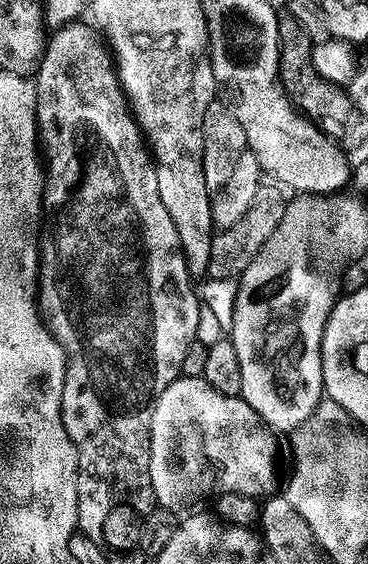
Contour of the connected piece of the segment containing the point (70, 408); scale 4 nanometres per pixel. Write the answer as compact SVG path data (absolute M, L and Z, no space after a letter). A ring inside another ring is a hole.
M74 22L67 24L63 28L58 28L52 33L53 37L48 37L47 43L44 45L41 53L40 61L35 69L35 83L37 86L37 134L39 137L40 147L43 149L43 208L47 213L49 211L49 221L45 224L45 229L41 232L41 240L39 239L39 259L37 262L37 282L35 285L35 308L39 313L40 321L45 325L50 335L55 338L55 342L59 344L65 355L65 381L63 382L63 394L61 395L61 425L65 430L66 435L77 447L78 456L78 471L76 484L76 516L77 528L80 535L91 538L92 541L101 543L103 520L107 518L107 514L119 504L127 504L142 516L149 513L156 507L156 500L154 498L154 490L151 488L150 478L150 422L151 414L153 413L153 404L159 398L159 394L163 394L163 390L167 390L167 386L171 386L171 382L175 382L178 376L181 375L181 367L183 366L183 358L187 354L187 350L198 339L197 327L201 324L201 312L203 316L203 308L199 303L198 293L195 291L194 277L190 276L187 270L187 262L185 255L181 249L179 242L179 233L175 230L175 222L171 222L171 214L167 214L167 206L163 206L163 198L159 198L159 178L157 177L157 165L153 162L153 157L147 147L147 141L140 128L137 127L136 119L131 111L131 105L125 99L125 92L121 89L121 81L117 78L117 69L115 61L111 55L110 49L107 47L106 41L103 39L100 31L92 23Z

